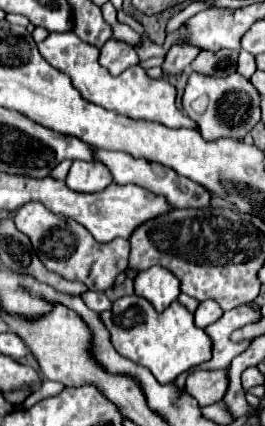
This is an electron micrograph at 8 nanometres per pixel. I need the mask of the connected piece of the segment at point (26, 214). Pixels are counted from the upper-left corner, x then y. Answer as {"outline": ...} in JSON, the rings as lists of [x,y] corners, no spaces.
{"outline":[[[26,203],[18,209],[16,227],[26,233],[32,241],[32,247],[40,261],[46,265],[46,269],[60,273],[64,279],[78,279],[88,285],[92,291],[106,291],[114,285],[114,279],[118,273],[126,271],[128,257],[130,257],[130,245],[126,239],[114,239],[110,243],[98,243],[92,233],[76,223],[74,219],[68,219],[64,215],[56,215],[48,211],[42,203]]]}

